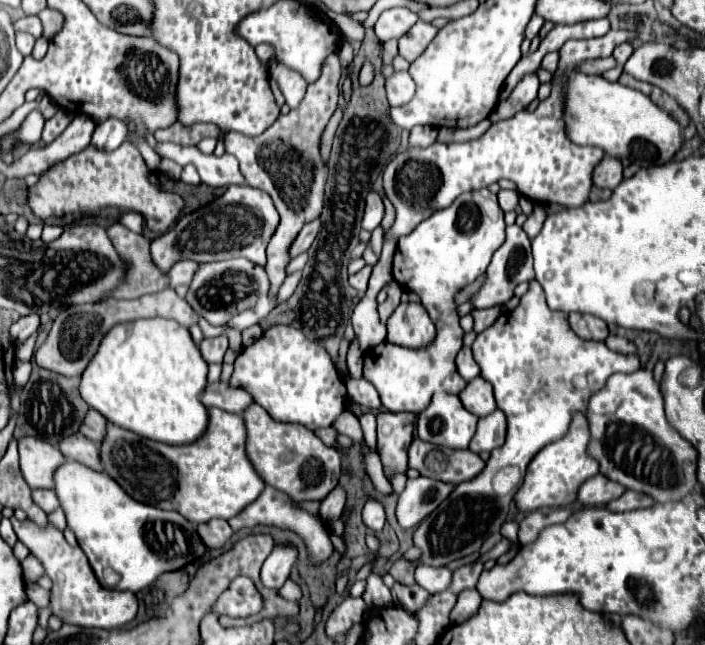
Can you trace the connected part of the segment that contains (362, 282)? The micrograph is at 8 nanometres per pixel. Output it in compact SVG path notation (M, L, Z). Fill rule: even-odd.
M364 266L358 274L354 274L354 276L350 276L350 286L352 288L356 288L360 294L364 294L366 292L366 288L368 288L368 278L370 278L370 272L372 272L372 266Z

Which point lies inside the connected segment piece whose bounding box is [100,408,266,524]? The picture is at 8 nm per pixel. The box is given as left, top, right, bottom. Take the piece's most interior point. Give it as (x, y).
(212, 479)

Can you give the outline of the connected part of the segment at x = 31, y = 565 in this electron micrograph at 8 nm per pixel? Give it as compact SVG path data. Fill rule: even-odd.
M28 556L24 562L22 562L22 568L24 568L24 580L28 584L34 584L44 572L42 572L42 566L38 566L38 562L34 560L34 556Z

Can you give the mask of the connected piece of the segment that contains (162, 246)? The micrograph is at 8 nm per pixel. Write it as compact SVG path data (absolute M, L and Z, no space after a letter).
M230 186L226 194L192 214L180 216L168 232L154 238L150 256L162 272L168 272L178 260L194 260L204 264L230 258L248 258L250 262L264 266L266 246L276 226L278 212L266 192L250 186Z

